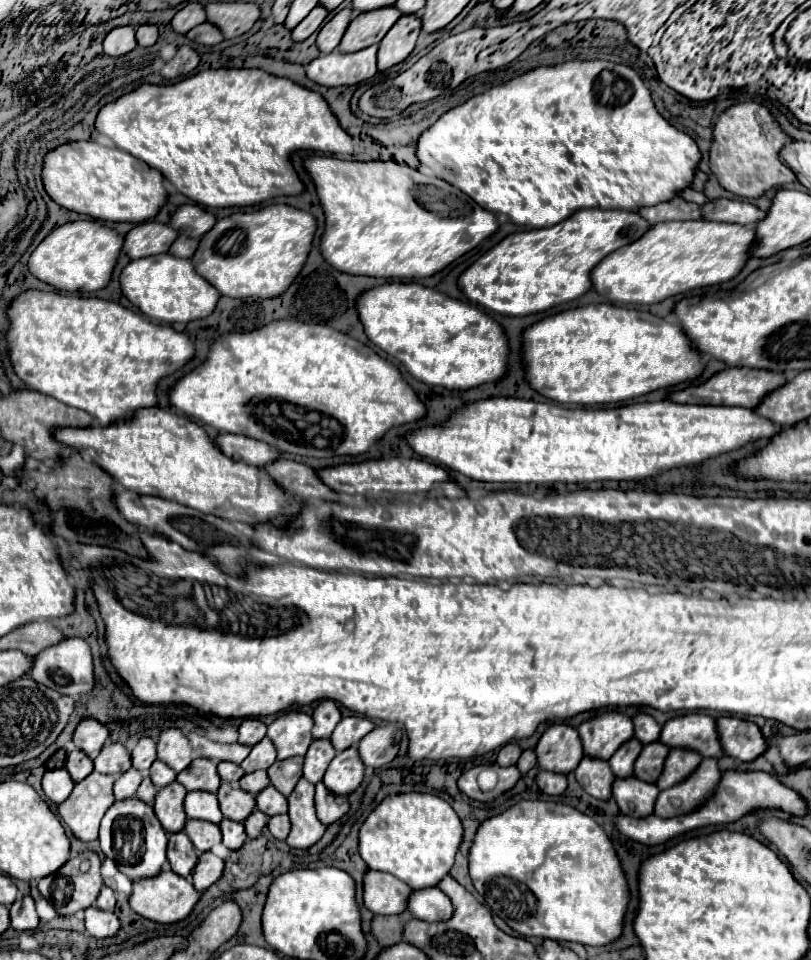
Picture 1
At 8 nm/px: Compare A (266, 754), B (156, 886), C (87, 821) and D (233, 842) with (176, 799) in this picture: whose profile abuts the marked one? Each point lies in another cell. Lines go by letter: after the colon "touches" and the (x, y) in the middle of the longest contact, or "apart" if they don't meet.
A: apart
B: apart
C: apart
D: apart

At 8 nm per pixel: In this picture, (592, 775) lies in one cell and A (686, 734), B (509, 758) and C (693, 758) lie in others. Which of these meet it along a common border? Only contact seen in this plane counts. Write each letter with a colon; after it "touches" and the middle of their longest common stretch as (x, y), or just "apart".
A: apart
B: apart
C: apart

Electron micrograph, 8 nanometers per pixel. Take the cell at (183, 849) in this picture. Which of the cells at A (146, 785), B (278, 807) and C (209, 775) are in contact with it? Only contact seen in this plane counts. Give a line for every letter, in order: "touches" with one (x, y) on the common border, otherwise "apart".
A: apart
B: apart
C: apart

